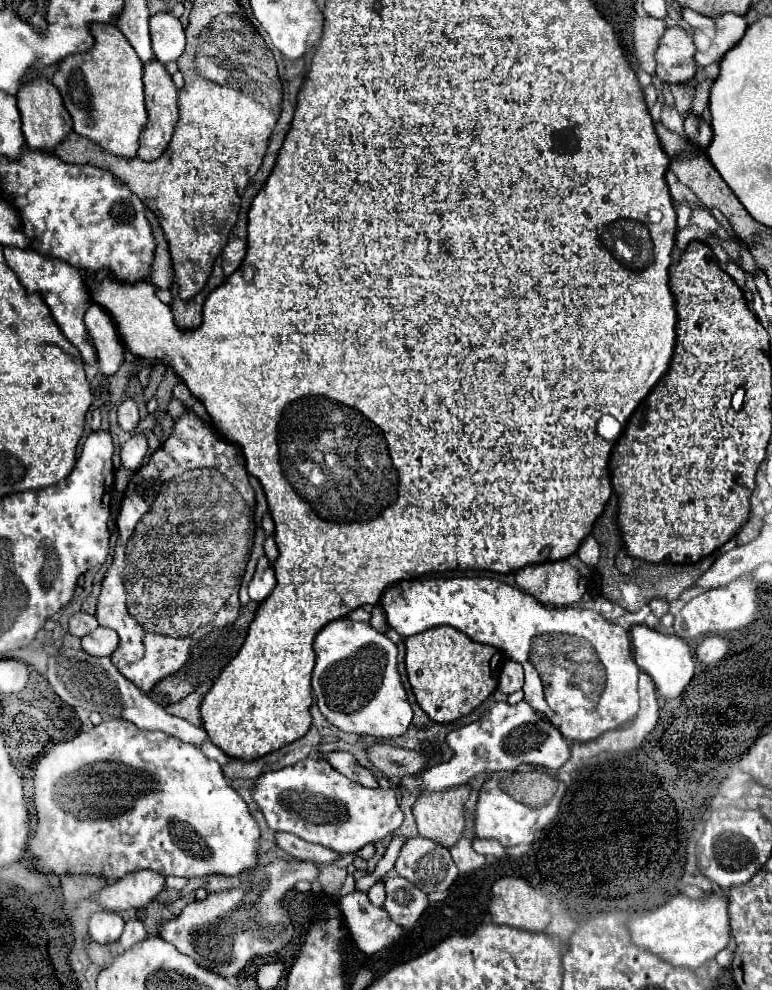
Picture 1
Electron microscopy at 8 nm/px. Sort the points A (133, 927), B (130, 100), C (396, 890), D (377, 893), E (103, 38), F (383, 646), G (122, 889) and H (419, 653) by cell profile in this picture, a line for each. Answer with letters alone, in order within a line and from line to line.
A
B E
C
D
F
G
H

